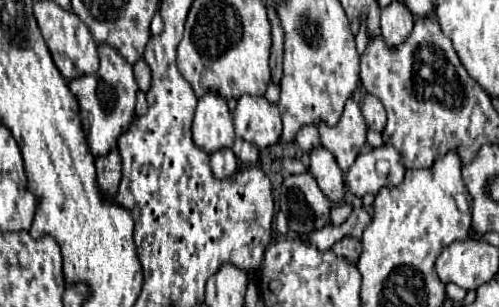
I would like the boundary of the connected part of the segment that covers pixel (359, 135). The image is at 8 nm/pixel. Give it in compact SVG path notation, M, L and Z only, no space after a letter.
M352 99L344 107L340 123L336 127L320 123L318 133L320 143L334 153L344 173L350 169L350 165L360 155L360 149L366 145L366 121L360 113L360 107Z

